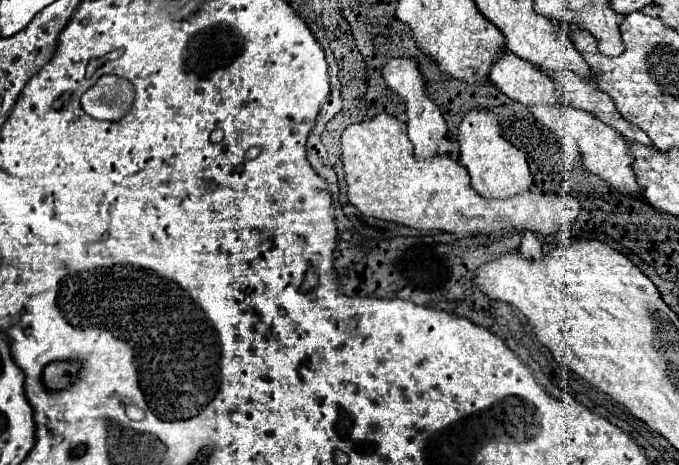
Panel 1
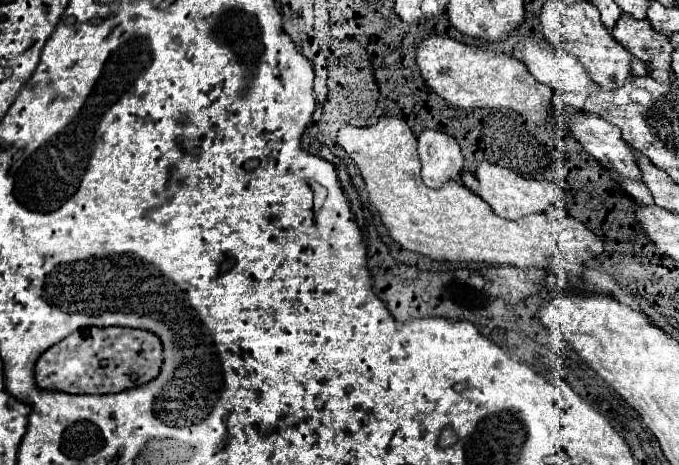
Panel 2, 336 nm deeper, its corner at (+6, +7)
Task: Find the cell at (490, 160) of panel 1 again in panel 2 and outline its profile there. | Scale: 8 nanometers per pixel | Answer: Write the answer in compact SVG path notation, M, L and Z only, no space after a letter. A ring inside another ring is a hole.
M480 161L476 167L476 179L480 183L478 195L492 207L492 211L500 217L506 219L518 219L524 217L528 213L538 213L538 211L546 211L550 205L562 207L562 191L550 183L550 181L534 181L534 179L524 179L522 175L494 165L490 161Z

